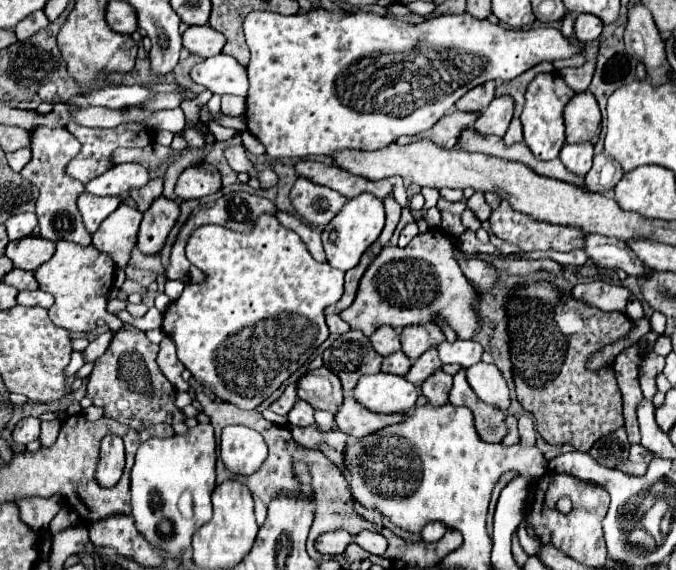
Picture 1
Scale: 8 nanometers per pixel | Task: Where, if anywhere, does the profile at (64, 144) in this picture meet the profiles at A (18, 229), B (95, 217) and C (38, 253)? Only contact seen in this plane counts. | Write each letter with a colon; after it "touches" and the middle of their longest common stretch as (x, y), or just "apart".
A: touches (36, 217)
B: touches (81, 215)
C: touches (46, 238)

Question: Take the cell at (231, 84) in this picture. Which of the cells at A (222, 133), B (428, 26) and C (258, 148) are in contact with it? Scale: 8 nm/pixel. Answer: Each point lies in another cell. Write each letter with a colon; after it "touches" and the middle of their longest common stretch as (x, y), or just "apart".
A: apart
B: touches (248, 82)
C: apart

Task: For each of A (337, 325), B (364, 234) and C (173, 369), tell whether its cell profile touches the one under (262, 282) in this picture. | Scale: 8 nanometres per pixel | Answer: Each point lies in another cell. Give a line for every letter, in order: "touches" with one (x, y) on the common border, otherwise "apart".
A: touches (326, 324)
B: touches (335, 267)
C: touches (176, 351)

